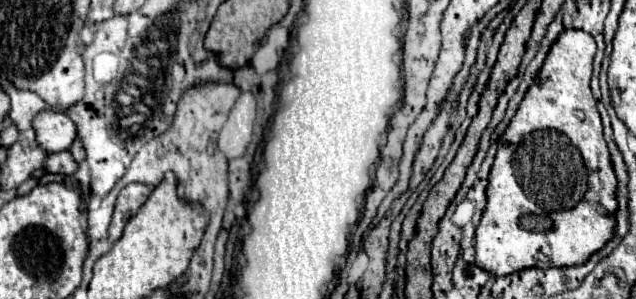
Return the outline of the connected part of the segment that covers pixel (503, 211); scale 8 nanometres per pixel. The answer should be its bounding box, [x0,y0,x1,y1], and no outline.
[475,29,617,275]

